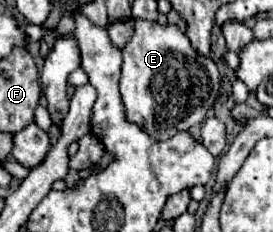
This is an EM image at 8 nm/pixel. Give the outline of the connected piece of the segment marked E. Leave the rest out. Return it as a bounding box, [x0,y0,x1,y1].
[120,19,220,141]

